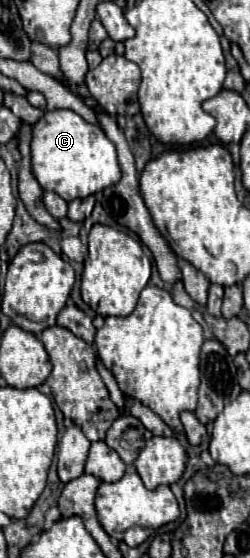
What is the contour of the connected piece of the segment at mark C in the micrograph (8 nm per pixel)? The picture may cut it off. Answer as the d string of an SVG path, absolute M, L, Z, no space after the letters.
M68 109L44 111L44 115L32 125L32 173L44 191L56 191L64 201L94 195L120 181L120 165L116 159L114 143L98 125L84 121L80 115Z

